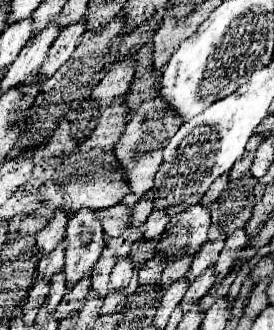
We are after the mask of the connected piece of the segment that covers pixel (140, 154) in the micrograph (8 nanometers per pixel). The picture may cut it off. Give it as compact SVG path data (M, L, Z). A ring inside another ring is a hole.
M159 97L145 101L129 117L119 143L113 147L115 157L119 161L119 167L125 173L125 179L127 179L127 185L129 185L129 193L121 201L123 205L133 207L143 197L143 193L147 193L153 187L155 171L157 171L159 163L163 161L163 147L175 135L179 125L181 123L175 123L175 119L171 119L171 115L167 115L167 107L163 107L163 99L159 99Z

